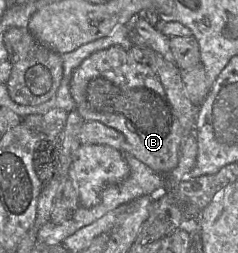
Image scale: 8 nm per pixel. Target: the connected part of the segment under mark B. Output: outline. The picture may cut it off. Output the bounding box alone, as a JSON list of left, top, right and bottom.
[69,46,185,175]

